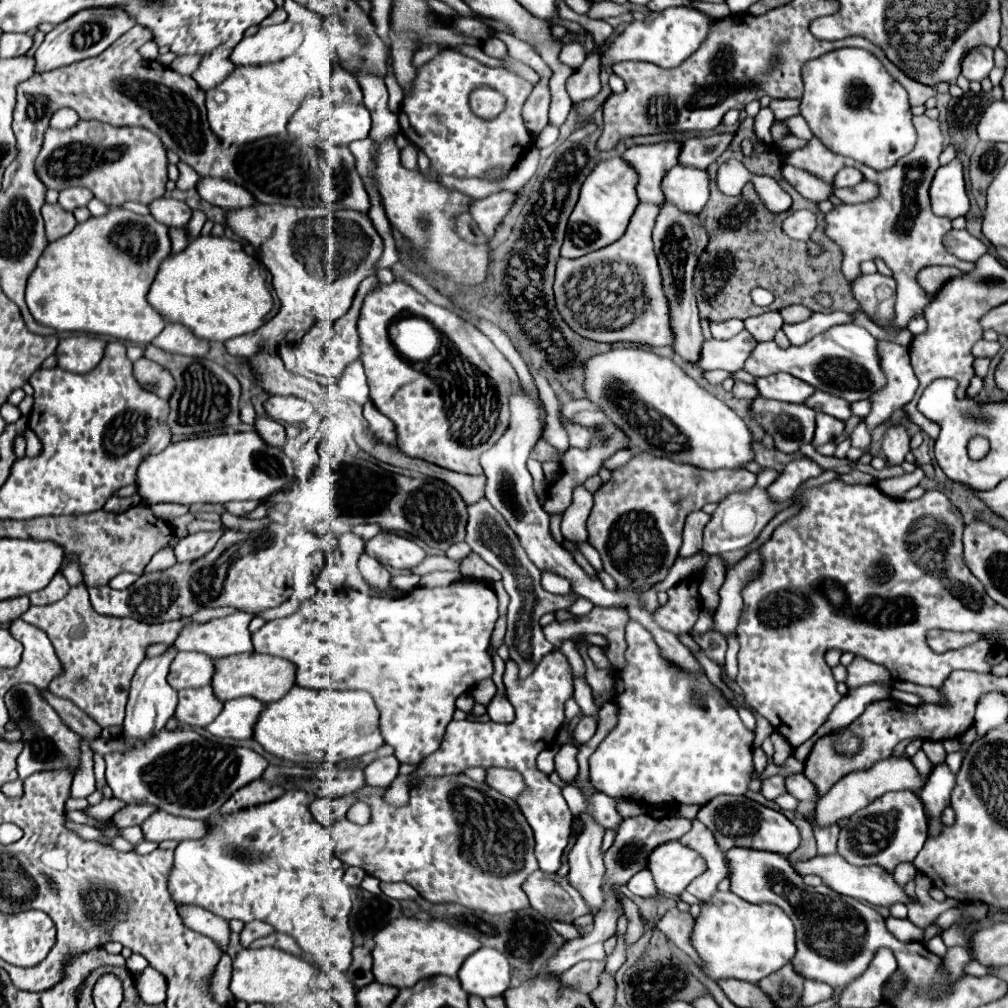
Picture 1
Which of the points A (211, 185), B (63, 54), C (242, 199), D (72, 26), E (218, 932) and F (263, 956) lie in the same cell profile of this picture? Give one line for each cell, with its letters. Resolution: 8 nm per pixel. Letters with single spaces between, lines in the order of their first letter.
A C
B D
E
F

